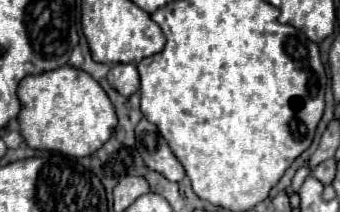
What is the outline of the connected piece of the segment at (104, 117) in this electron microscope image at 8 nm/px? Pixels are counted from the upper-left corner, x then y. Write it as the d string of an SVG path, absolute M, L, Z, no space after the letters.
M71 65L21 79L17 95L21 99L17 117L19 131L33 149L51 149L71 157L85 157L95 153L117 125L115 109L103 87L89 73Z

